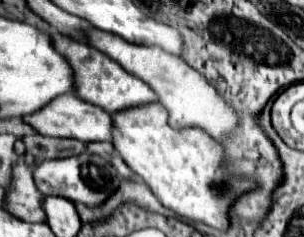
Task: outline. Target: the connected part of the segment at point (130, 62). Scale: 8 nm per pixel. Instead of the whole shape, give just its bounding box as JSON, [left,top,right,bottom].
[87,27,237,139]

